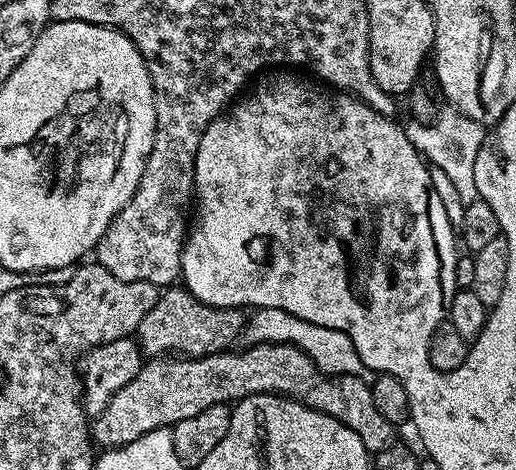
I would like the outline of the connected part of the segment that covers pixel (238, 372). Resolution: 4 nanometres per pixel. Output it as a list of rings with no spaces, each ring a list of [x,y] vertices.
[[[257,342],[246,348],[248,350],[228,348],[222,354],[206,354],[204,358],[159,356],[148,361],[141,368],[141,372],[137,372],[137,376],[133,376],[133,380],[129,380],[129,384],[125,384],[125,388],[121,388],[121,392],[117,392],[113,400],[109,400],[106,408],[90,423],[94,445],[99,448],[124,446],[137,440],[137,436],[145,436],[145,432],[174,428],[181,420],[189,420],[189,416],[197,416],[197,412],[205,408],[234,404],[254,394],[281,394],[284,398],[295,398],[309,408],[333,416],[360,436],[361,442],[370,454],[382,452],[394,443],[393,436],[396,430],[394,423],[385,419],[378,411],[377,404],[373,401],[370,383],[366,379],[324,374],[317,368],[317,364],[313,364],[313,360],[306,352],[288,342]]]

